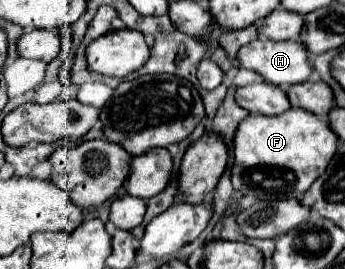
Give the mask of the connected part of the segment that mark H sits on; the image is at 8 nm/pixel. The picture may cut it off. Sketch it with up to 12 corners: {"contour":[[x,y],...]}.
{"contour":[[259,37],[237,53],[237,67],[289,87],[313,67],[299,41]]}

